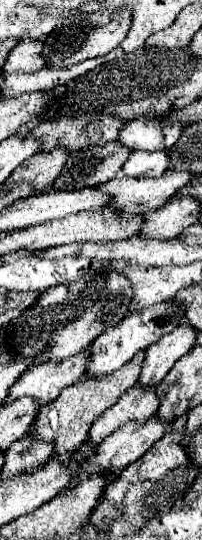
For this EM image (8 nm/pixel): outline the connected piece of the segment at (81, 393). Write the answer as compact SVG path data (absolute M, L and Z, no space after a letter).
M139 350L139 354L135 354L135 358L127 366L121 366L119 370L115 370L107 376L101 376L101 378L87 376L85 380L79 380L79 382L63 388L61 394L55 398L55 402L49 402L39 410L39 416L33 424L35 436L39 440L53 442L55 454L59 454L59 458L63 458L63 462L67 462L67 458L71 458L71 454L85 442L95 418L99 418L109 406L113 406L121 398L121 394L127 392L127 388L131 388L133 382L139 380L143 358L145 358L145 350Z

